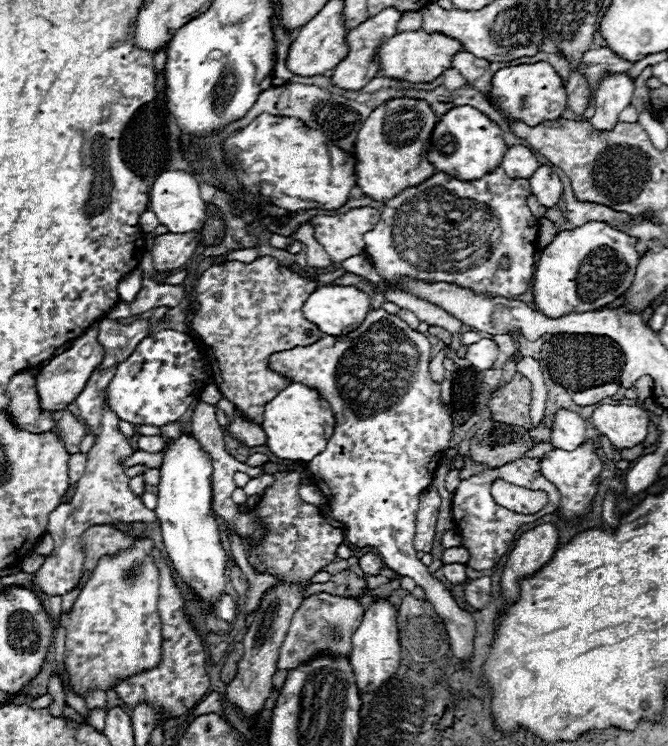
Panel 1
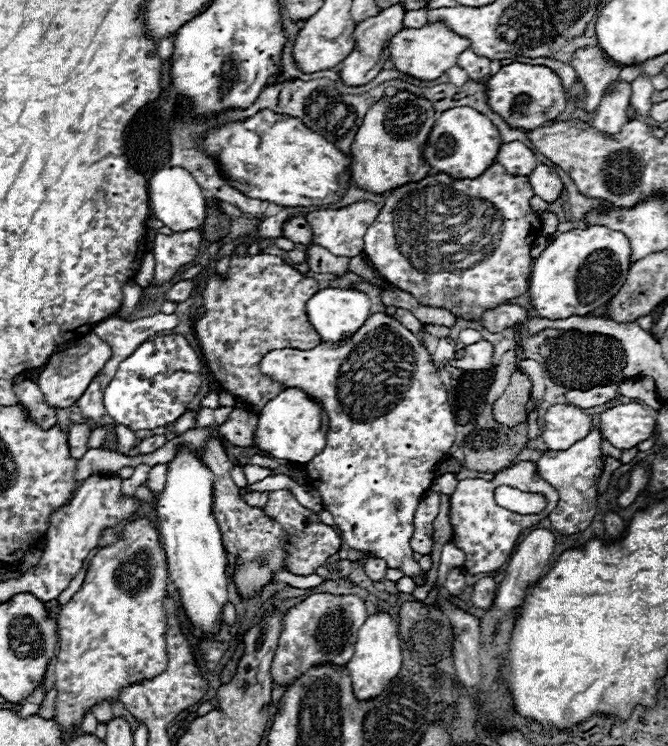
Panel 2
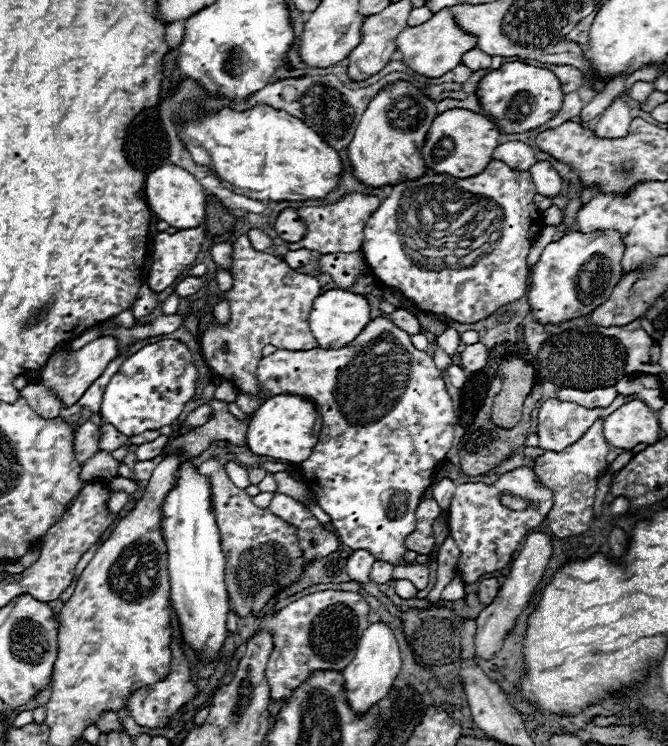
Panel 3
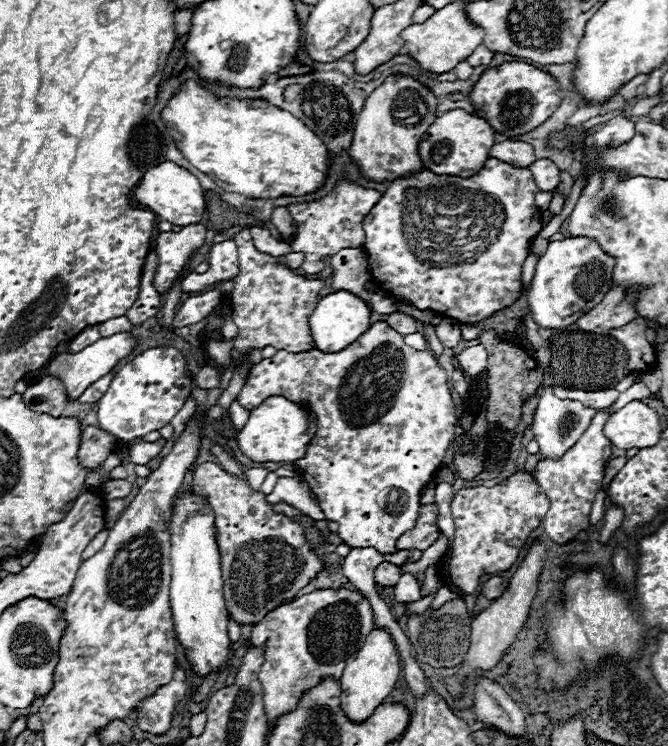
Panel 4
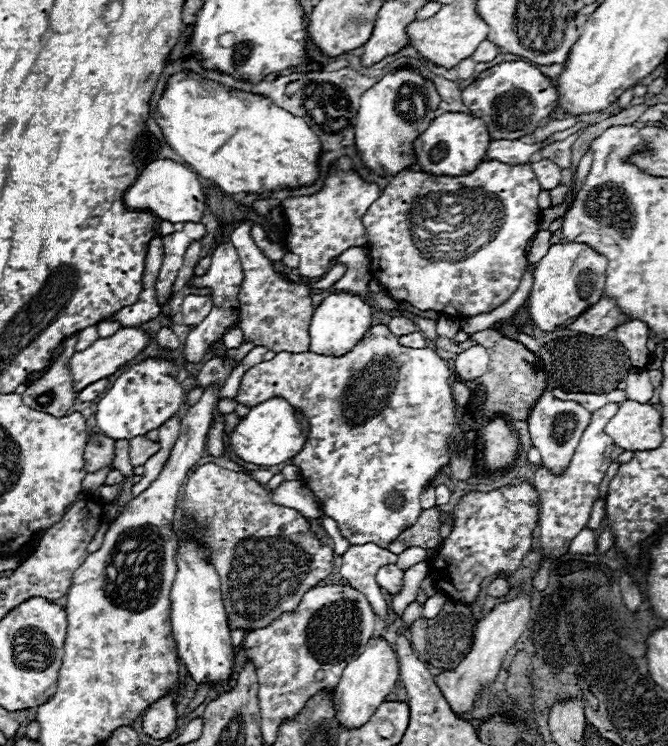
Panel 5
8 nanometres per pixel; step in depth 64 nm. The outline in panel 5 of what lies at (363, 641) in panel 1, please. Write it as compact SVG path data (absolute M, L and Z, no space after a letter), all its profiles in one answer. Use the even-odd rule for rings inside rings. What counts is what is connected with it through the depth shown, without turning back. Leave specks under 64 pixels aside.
M372 638L366 650L344 668L340 682L332 692L338 724L342 728L360 728L362 724L366 724L374 710L392 692L396 680L398 680L398 658L394 656L392 648L386 644L384 638Z

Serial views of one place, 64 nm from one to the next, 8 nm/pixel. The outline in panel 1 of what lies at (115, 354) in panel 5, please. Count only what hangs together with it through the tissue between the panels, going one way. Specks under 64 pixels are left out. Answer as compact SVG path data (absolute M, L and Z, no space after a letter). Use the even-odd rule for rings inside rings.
M98 322L92 324L86 330L86 334L76 338L72 348L68 348L66 352L54 356L52 360L48 360L48 364L38 372L38 376L36 376L36 390L38 390L38 396L40 396L40 402L42 402L44 410L56 412L56 410L64 410L68 404L72 404L76 400L76 396L88 384L92 372L102 364L102 360L104 360L104 346L96 338L96 326L98 326Z

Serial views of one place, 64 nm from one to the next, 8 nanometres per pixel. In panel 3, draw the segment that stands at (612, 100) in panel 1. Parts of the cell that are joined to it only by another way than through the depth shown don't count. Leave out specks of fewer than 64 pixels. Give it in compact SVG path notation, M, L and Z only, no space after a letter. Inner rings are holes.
M616 98L606 112L596 120L594 132L598 138L624 138L628 134L632 116L624 98Z

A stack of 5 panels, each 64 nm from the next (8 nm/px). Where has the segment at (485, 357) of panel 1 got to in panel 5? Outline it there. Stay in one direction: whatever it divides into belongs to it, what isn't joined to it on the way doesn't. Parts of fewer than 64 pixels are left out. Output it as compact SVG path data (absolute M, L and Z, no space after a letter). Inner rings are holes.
M472 346L466 352L458 354L452 362L452 370L462 382L472 382L480 378L486 372L488 366L488 354L482 346Z

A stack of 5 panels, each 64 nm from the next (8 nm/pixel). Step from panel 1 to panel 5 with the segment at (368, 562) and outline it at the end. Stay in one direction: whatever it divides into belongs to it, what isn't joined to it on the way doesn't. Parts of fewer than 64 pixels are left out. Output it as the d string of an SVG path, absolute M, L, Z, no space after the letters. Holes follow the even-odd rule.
M386 564L378 570L376 574L376 582L382 590L386 590L388 594L398 594L402 590L402 582L404 582L404 570L400 570L396 564Z

